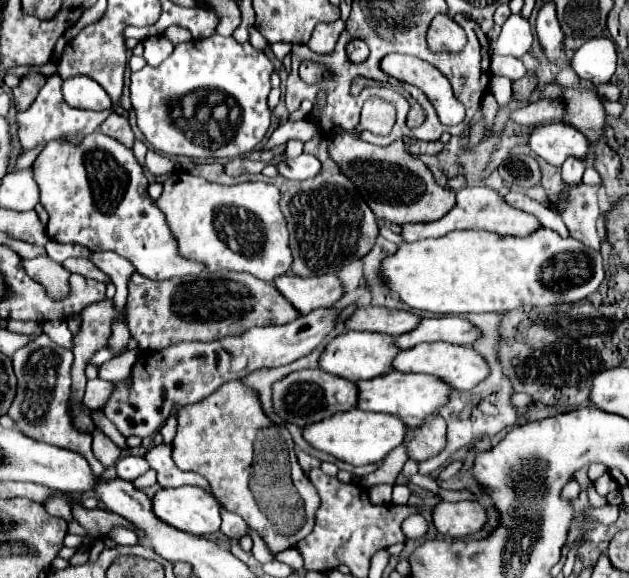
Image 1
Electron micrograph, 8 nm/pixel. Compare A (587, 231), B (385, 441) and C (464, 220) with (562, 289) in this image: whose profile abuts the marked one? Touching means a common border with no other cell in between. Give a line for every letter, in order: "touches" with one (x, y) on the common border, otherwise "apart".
A: touches (584, 244)
B: apart
C: touches (474, 230)

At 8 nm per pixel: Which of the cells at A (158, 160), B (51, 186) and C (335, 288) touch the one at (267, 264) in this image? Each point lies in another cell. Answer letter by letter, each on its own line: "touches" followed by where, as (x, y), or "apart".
A: touches (171, 173)
B: touches (176, 238)
C: touches (279, 275)

